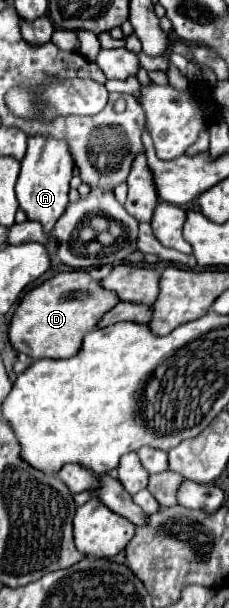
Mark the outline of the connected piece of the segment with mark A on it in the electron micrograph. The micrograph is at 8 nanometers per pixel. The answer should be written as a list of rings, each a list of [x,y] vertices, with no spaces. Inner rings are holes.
[[[30,136],[28,138],[28,150],[22,160],[22,172],[16,182],[16,198],[20,204],[20,210],[24,210],[28,220],[40,222],[44,228],[44,234],[48,236],[46,250],[50,258],[56,256],[56,238],[52,236],[54,224],[58,218],[64,214],[68,208],[68,188],[70,188],[70,178],[72,178],[74,162],[72,156],[64,144],[64,140],[54,140],[54,138],[44,138],[44,136]]]

